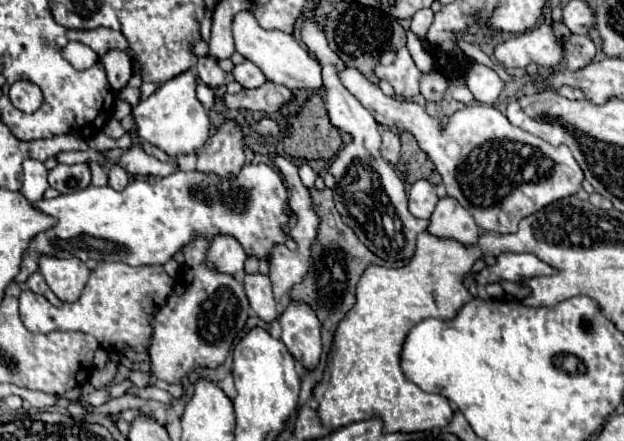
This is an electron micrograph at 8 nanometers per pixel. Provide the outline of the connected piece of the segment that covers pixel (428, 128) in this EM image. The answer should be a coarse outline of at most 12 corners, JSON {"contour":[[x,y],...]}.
{"contour":[[339,80],[379,124],[413,132],[479,228],[581,190],[583,170],[471,104],[443,122],[385,96]]}

